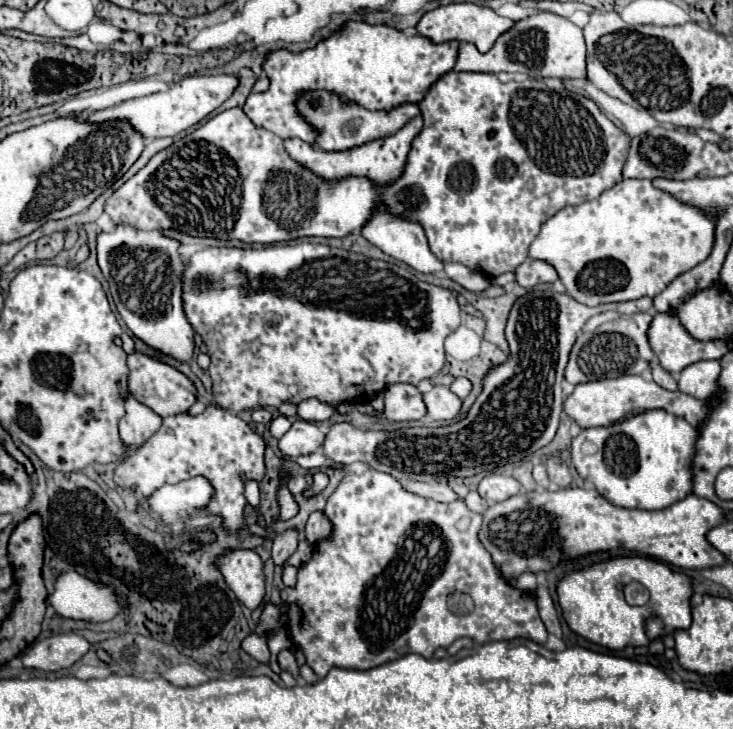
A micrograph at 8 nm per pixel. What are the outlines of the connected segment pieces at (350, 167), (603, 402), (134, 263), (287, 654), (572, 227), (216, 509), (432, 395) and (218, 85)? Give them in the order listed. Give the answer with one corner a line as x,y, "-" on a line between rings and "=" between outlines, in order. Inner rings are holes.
416,116
410,120
404,128
400,128
396,134
380,140
372,140
364,146
346,150
346,152
324,152
320,148
312,148
308,142
300,138
290,138
284,142
286,152
304,168
310,172
316,172
316,176
324,180
340,180
348,176
364,176
372,180
374,184
392,184
392,180
400,178
400,172
404,172
404,160
408,158
408,152
412,148
412,140
420,134
422,130
422,116
=
620,376
620,378
608,378
608,380
594,380
576,384
574,392
564,398
564,410
566,414
580,426
580,428
592,428
592,426
610,426
614,422
626,420
630,416
636,416
646,410
662,408
666,412
672,412
684,420
688,420
694,428
700,426
700,422
708,414
708,404
702,400
696,400
682,392
670,392
662,386
658,386
654,380
644,380
642,376
=
116,224
112,232
100,232
96,238
96,254
98,254
98,266
110,284
110,294
114,298
116,310
120,312
124,324
144,340
154,350
160,350
176,360
188,362
194,352
194,328
190,326
186,314
184,314
184,302
182,302
182,274
184,274
184,260
178,254
180,242
174,238
164,236
160,230
136,230
126,224
=
280,650
280,654
278,654
278,664
280,664
282,670
288,670
294,678
300,678
296,658
294,658
294,654
292,654
290,650
=
622,180
620,184
604,190
596,200
562,208
560,212
550,216
530,244
528,256
552,264
568,296
586,306
598,306
606,302
636,300
642,296
654,298
676,276
706,260
712,252
712,244
714,218
698,208
678,202
664,190
654,188
650,180
-
600,262
614,262
618,266
600,266
=
210,404
198,416
176,414
176,416
164,418
160,430
146,444
136,448
134,454
128,456
124,462
120,462
114,470
114,482
118,486
138,488
138,492
142,496
150,496
162,484
176,484
176,482
188,480
192,476
206,476
216,490
212,496
212,502
204,510
196,510
194,518
204,516
204,514
220,514
220,516
224,516
224,526
228,530
236,530
236,532
242,530
246,526
246,522
244,522
244,506
246,506
244,478
262,480
262,476
264,476
264,438
258,436
256,432
252,432
250,426
244,420
240,420
234,412
=
436,384
430,392
426,392
422,396
424,396
424,404
428,408
428,416
432,420
452,420
460,412
462,400
448,386
=
222,74
222,76
188,76
164,92
148,94
142,98
132,98
132,100
120,102
116,106
104,108
104,110
96,110
86,118
86,122
100,124
106,120
128,120
132,124
132,128
136,128
136,132
140,132
140,136
144,136
146,140
176,136
182,130
186,130
186,128
198,124
202,118
206,118
214,108
218,108
234,92
236,86
238,86
236,76
226,76
226,74

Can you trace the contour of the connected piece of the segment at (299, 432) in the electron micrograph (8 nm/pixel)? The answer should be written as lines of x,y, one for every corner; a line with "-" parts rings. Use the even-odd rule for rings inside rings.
296,420
290,426
290,430
278,440
278,446
280,446
282,454
296,458
300,454
318,452
322,442
324,442
324,434
320,432
320,428
314,422

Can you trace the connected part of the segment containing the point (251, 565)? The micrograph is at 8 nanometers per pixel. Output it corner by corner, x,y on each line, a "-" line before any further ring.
232,550
216,562
224,574
226,584
236,598
250,610
256,610
264,600
264,572
262,560
254,550

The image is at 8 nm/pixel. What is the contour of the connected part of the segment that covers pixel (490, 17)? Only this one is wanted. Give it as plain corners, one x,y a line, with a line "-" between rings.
456,2
456,4
448,4
448,6
440,6
436,10
426,12
420,22
416,24
416,30
420,32
420,36
430,38
432,42
448,42
448,40
456,40
456,42
470,42
474,44
480,52
488,52
492,48
492,44
496,42
496,38
506,32
508,28
512,28
512,20
510,18
502,18
498,14
494,14
494,10
486,8
486,6
478,6
478,4
470,4
470,2

